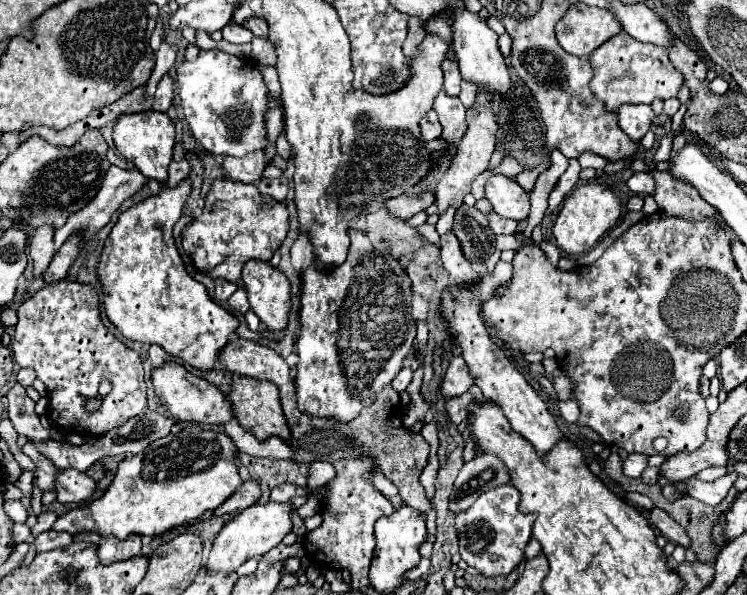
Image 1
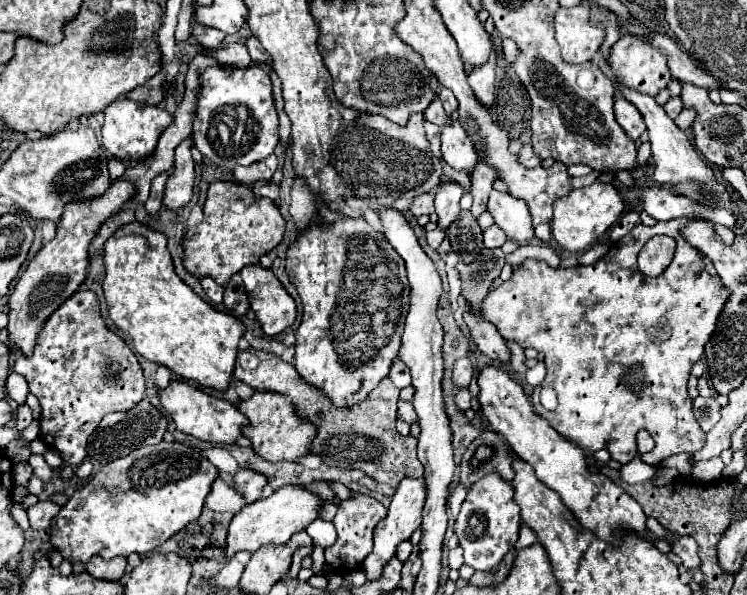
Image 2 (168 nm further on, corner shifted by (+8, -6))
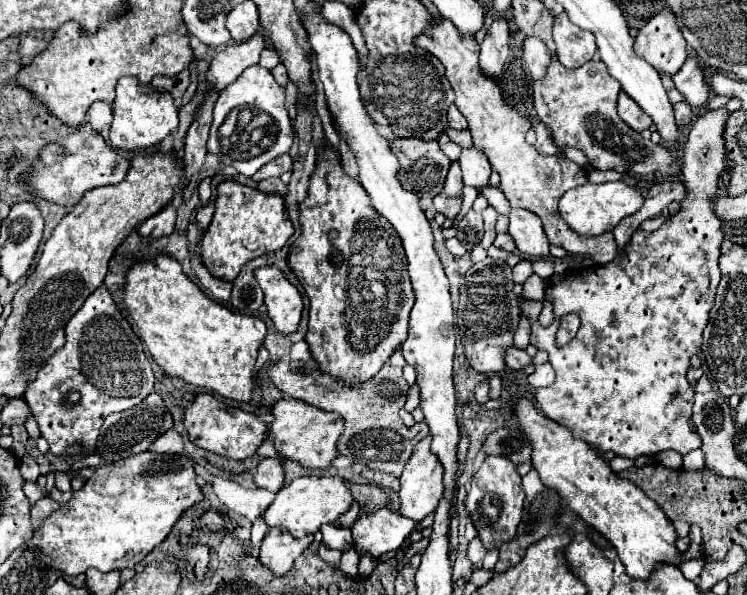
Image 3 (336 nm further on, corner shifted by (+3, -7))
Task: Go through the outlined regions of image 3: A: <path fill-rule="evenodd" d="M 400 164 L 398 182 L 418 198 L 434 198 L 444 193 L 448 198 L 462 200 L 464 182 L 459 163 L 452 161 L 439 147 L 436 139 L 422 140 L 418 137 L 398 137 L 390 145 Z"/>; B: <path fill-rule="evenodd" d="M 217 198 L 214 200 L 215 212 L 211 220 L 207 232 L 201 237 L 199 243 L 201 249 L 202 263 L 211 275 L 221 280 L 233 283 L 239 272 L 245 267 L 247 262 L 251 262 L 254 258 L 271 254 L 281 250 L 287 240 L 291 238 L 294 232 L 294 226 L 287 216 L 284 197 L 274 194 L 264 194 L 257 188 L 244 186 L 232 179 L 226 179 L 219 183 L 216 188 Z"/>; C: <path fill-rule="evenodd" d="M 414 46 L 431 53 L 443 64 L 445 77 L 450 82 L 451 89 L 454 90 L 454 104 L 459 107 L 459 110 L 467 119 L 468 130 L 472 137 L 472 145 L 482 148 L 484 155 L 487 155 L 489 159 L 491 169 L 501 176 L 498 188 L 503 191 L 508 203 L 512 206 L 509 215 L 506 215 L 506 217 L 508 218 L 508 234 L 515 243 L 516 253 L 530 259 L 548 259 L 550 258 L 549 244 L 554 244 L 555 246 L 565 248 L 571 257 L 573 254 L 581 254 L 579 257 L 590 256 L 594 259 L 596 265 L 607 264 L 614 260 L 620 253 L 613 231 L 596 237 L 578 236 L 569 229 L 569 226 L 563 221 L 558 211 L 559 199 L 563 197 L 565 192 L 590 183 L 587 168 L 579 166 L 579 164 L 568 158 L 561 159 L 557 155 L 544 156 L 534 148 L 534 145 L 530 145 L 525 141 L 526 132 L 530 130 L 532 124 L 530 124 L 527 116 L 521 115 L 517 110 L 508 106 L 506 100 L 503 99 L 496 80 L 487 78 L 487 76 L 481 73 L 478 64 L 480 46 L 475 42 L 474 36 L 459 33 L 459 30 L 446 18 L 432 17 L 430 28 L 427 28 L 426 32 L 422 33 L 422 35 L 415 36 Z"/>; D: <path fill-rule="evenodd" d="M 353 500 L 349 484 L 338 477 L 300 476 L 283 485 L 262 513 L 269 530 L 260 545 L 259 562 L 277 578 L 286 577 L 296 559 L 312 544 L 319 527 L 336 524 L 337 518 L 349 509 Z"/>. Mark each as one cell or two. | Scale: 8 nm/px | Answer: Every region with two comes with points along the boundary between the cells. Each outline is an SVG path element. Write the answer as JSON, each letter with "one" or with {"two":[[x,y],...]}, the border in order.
{"A":{"two":[[452,161],[444,179],[443,192]]},"B":"one","C":{"two":[[512,207],[522,207],[533,212],[540,220],[542,230],[550,243]]},"D":{"two":[[269,530],[271,528],[286,529],[297,538],[303,537],[308,533],[312,535]]}}

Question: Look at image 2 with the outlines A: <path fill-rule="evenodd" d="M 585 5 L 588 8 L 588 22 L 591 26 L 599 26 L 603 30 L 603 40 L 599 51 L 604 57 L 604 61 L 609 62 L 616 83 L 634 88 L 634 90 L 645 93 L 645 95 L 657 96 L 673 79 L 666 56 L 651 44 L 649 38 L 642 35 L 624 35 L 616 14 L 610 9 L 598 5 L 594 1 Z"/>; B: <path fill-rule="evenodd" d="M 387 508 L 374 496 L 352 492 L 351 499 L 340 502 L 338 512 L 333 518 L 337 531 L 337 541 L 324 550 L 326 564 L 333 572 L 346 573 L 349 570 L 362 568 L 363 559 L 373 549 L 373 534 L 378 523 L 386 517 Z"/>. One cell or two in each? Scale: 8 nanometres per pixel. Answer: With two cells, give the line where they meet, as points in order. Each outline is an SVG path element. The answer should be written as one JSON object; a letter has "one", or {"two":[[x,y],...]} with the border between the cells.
{"A":{"two":[[624,35],[610,50],[609,61]]},"B":"one"}

